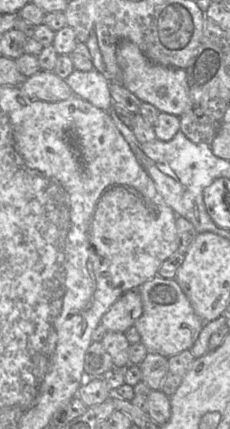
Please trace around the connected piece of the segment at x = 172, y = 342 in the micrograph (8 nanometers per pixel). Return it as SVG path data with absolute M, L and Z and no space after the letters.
M156 275L143 283L138 290L142 298L143 313L134 326L148 352L169 358L190 350L204 326L204 321L195 313L177 281L174 278L166 279Z

